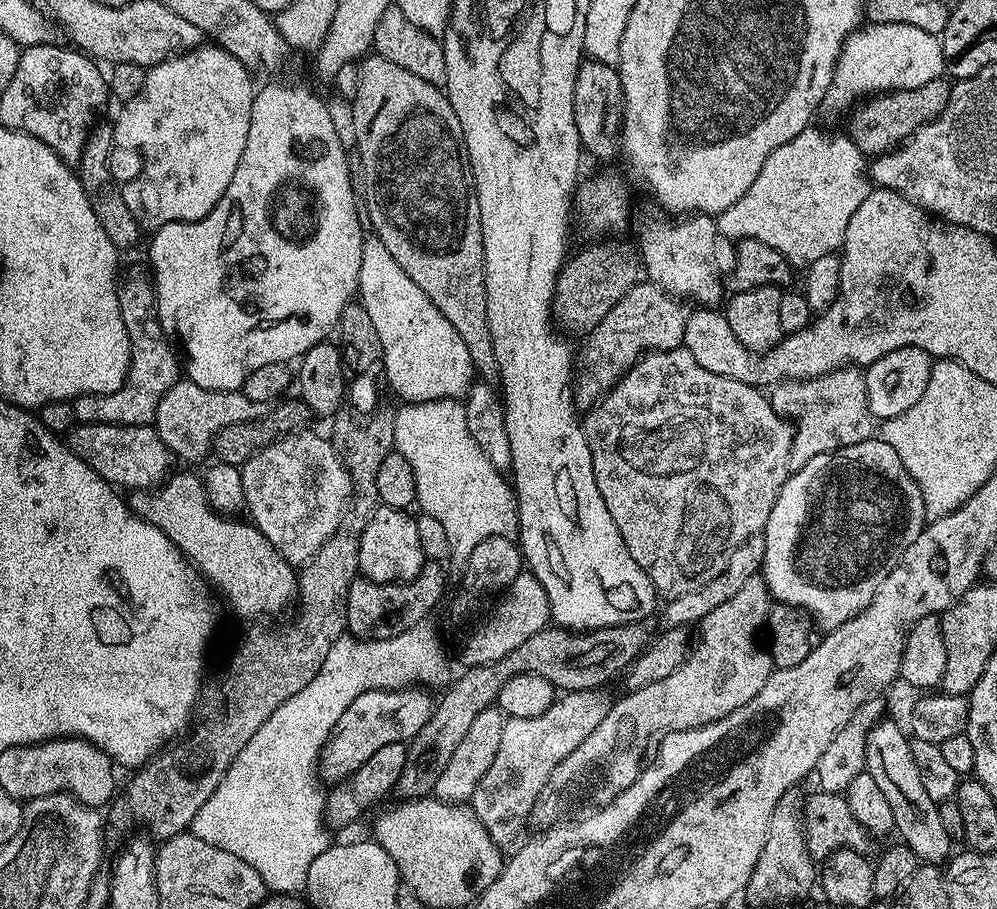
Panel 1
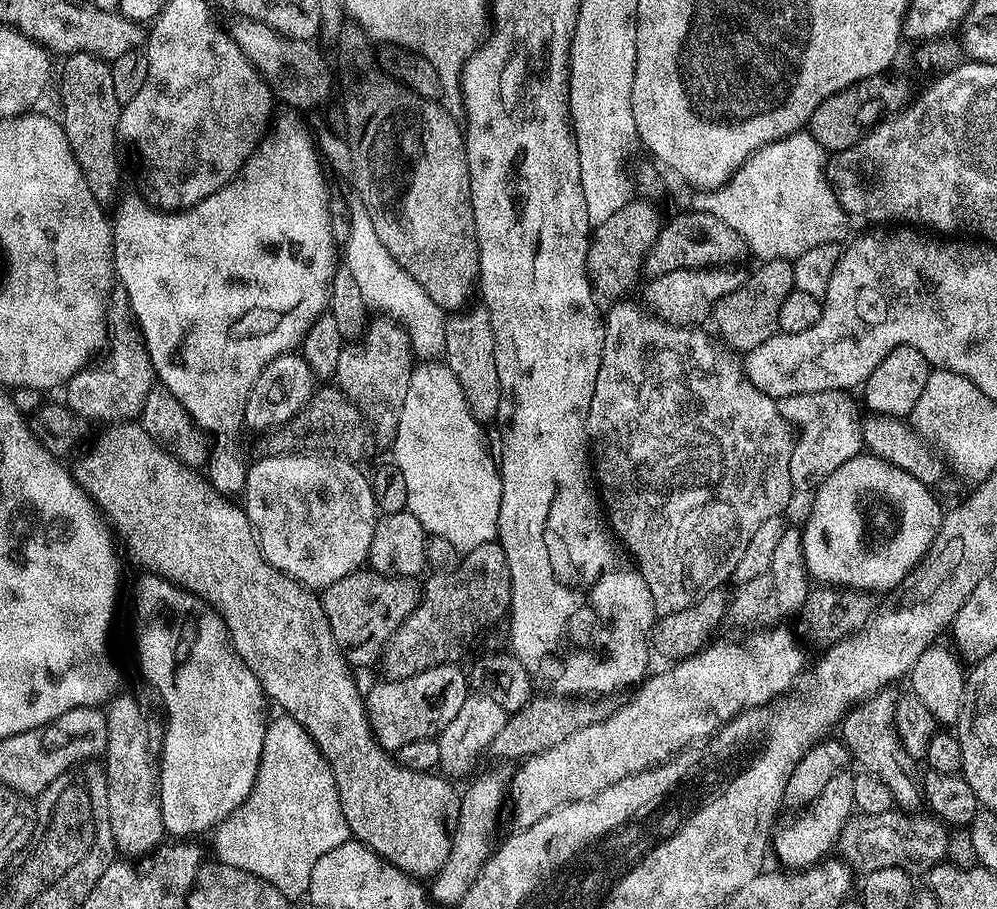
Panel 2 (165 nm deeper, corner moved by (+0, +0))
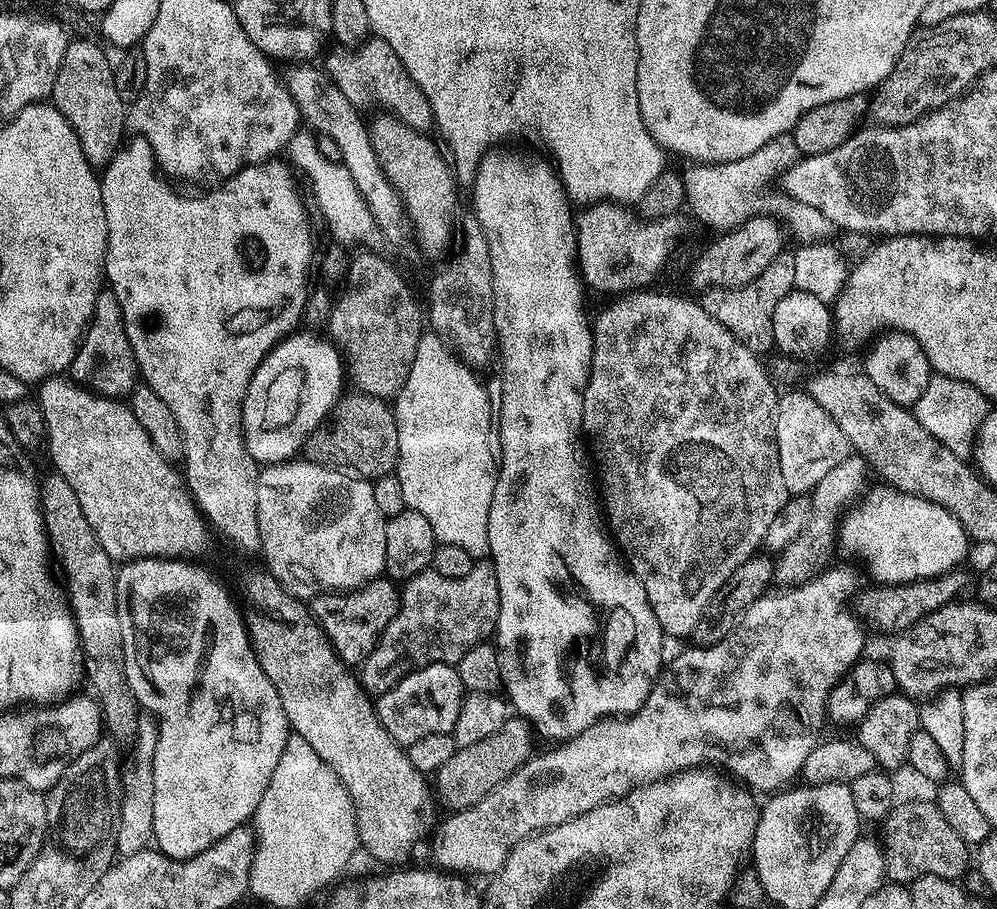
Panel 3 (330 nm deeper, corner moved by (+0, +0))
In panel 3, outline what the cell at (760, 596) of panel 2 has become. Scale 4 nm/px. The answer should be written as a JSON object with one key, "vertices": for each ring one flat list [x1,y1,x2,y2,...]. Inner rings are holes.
{"vertices":[[849,454,842,462,838,462,838,466,834,466,834,470,829,470,826,478,822,478,822,482,818,482,818,486,812,489,810,522,806,522,806,530,802,530,802,534,798,534,798,538,794,538,794,542,790,542,790,546,786,546,783,552,779,553,774,570,777,581,785,580,783,583,788,586,804,584,833,563,832,551,838,548,838,525,845,513,857,503,855,500,860,495,865,495,864,487,868,484,868,474,870,475,868,461,859,454]]}

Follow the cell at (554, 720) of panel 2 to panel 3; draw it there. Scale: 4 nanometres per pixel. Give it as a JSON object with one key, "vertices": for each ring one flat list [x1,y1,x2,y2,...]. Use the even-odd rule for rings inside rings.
{"vertices":[[510,718,502,730,498,730,498,734,490,734,490,738,474,742,474,746,457,748,454,758,447,760,434,774,435,799,441,805,444,803,449,813,460,812,482,802,482,798,486,798,494,786,506,782,510,774,517,772,529,760,534,752,532,740,534,736,529,725,519,718]]}

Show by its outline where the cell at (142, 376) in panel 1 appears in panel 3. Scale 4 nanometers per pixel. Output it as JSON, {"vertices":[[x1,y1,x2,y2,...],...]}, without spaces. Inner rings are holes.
{"vertices":[[102,290,94,302,92,318,84,337,72,359,71,379,87,386,91,391,113,398,124,398,131,393,138,383,138,369,134,350,130,346,130,338,126,338,126,326,122,318,122,306,118,306,118,298,110,290]]}

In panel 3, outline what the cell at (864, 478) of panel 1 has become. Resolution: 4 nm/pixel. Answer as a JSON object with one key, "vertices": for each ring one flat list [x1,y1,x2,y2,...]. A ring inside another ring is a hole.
{"vertices":[[882,486,872,497,867,497,868,502,862,507,853,509,842,522,838,532,838,540,852,552,858,552,862,556,869,556,876,567,876,576,881,585,908,584,911,580,925,580,927,576,940,576,944,572,950,572,961,567,960,564,968,556,968,544,970,537,968,531,942,506,938,506,929,500,923,500,920,496,911,496,905,492,899,492,891,486]]}

